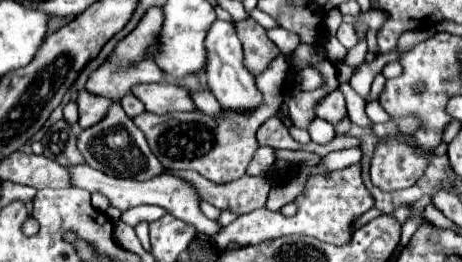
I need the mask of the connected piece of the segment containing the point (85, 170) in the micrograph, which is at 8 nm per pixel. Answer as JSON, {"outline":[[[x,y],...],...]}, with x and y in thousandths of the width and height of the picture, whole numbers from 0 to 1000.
{"outline":[[[154,630],[145,637],[149,645],[149,691],[158,691],[154,714],[175,714],[175,721],[188,721],[199,737],[219,737],[227,744],[245,790],[262,798],[262,805],[275,805],[284,790],[297,790],[297,782],[344,782],[353,790],[361,813],[379,821],[383,836],[392,844],[405,844],[413,859],[422,859],[422,874],[431,889],[444,889],[444,897],[470,897],[483,866],[478,859],[465,859],[465,844],[448,836],[431,790],[435,775],[435,752],[426,752],[426,729],[418,721],[418,706],[409,706],[400,683],[387,683],[387,676],[374,676],[366,660],[348,668],[348,676],[335,676],[335,683],[323,683],[323,691],[288,691],[288,683],[253,683],[253,676],[236,676],[227,660],[214,660],[210,645],[193,637],[193,630]]]}

